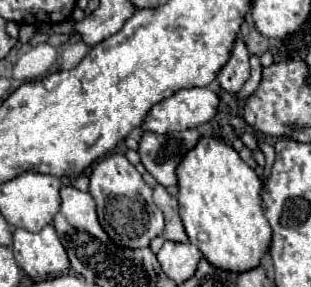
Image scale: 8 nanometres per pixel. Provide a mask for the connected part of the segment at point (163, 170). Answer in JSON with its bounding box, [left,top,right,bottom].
[138,128,202,186]

